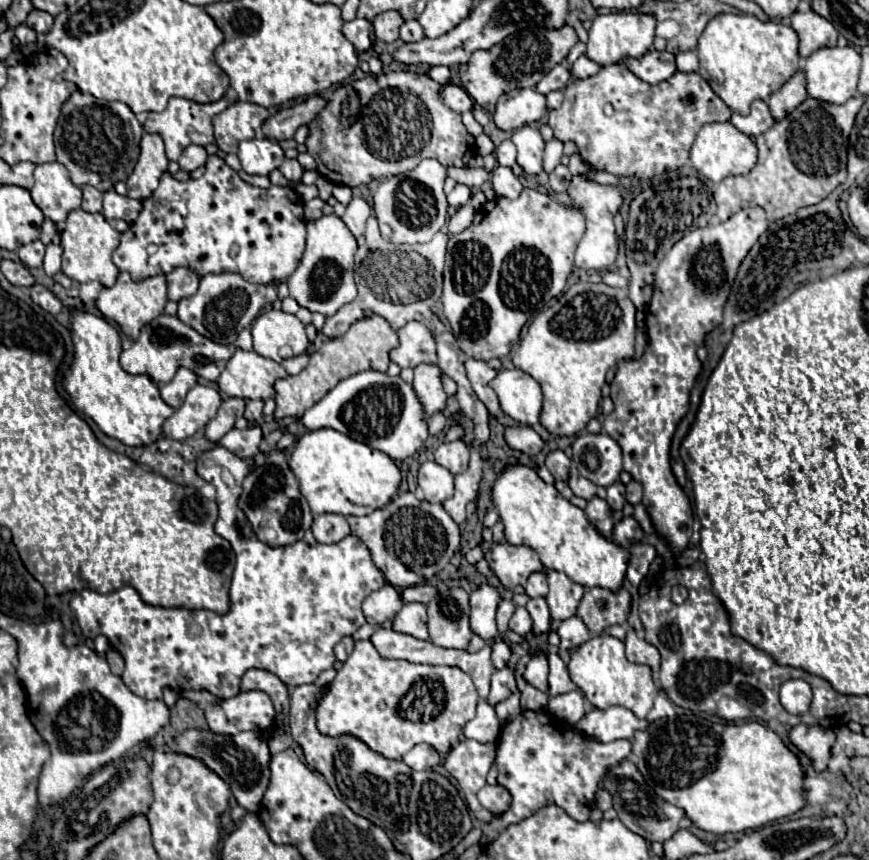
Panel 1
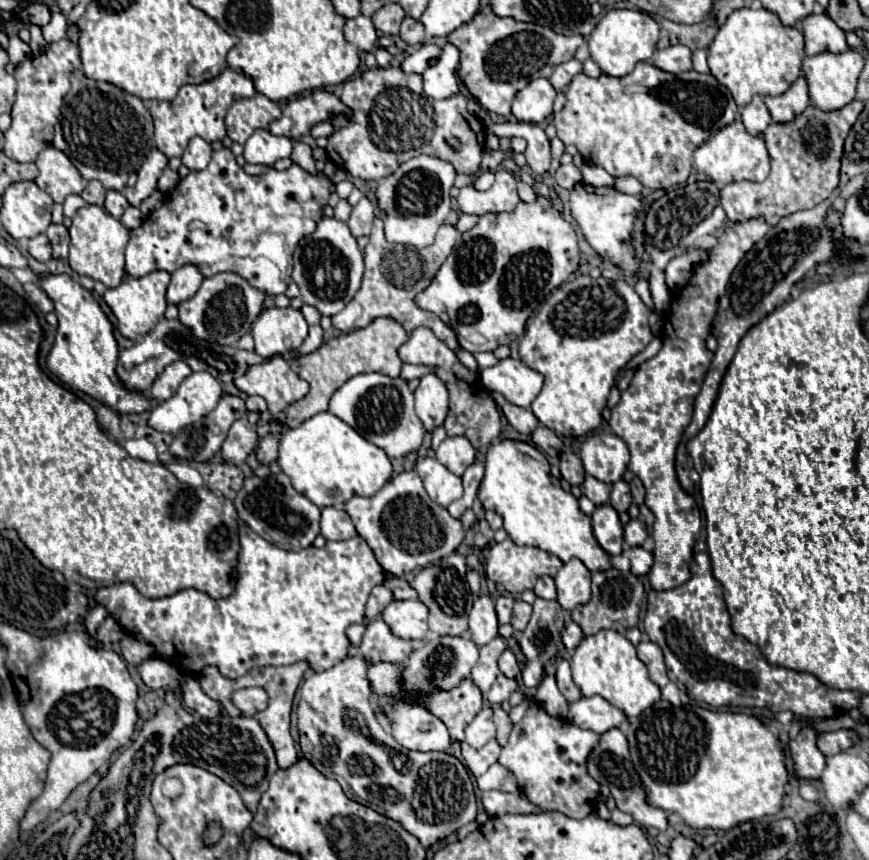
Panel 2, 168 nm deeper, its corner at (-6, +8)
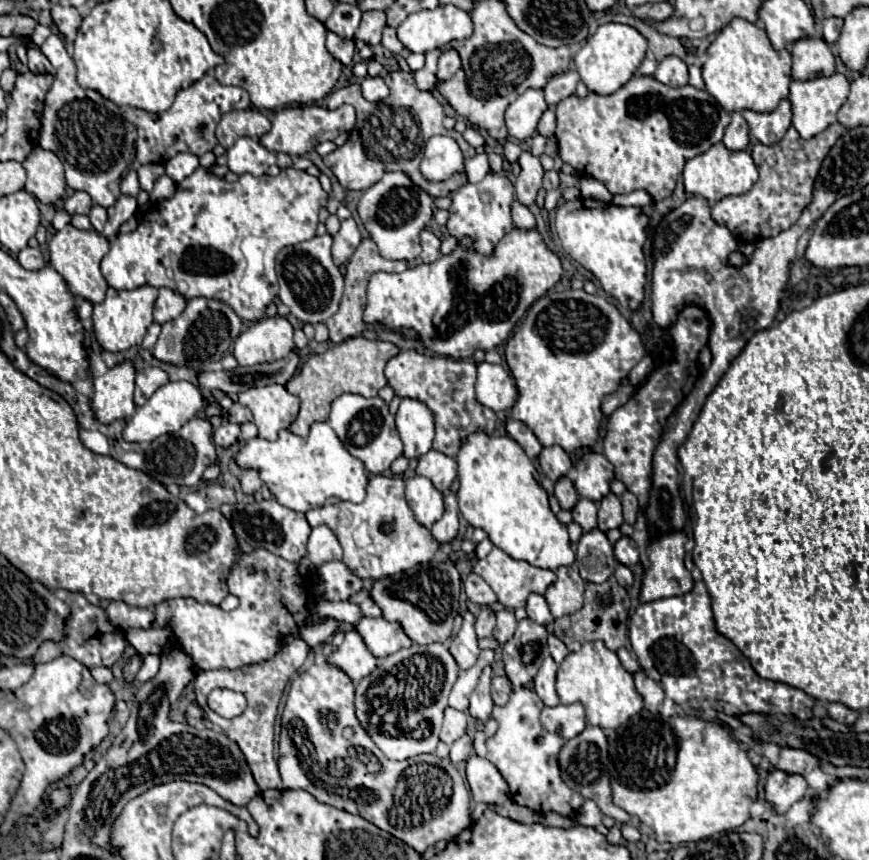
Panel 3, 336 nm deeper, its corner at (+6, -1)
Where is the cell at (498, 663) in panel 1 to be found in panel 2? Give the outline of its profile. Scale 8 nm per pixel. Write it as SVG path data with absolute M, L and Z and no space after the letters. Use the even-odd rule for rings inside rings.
M509 648L501 654L501 658L499 658L499 668L501 668L501 672L503 672L505 676L509 676L509 678L515 678L515 676L519 674L519 666L517 666L515 654L513 654Z

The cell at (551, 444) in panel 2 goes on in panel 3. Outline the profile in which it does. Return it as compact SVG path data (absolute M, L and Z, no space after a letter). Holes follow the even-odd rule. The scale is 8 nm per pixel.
M559 445L545 447L545 449L541 451L541 455L539 455L539 465L541 465L543 473L545 473L551 481L559 481L559 479L565 477L565 475L569 473L569 469L573 467L569 455L567 455Z

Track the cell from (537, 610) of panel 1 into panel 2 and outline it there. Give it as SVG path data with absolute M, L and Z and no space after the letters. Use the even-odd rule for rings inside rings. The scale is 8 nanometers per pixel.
M537 598L533 602L533 616L523 630L523 640L519 642L527 658L527 668L523 670L523 682L527 688L535 688L541 682L545 662L557 656L563 620L565 612L557 600Z

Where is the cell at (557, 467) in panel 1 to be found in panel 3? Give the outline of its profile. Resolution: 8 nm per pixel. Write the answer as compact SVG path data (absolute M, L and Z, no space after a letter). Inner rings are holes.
M563 477L555 483L555 497L557 497L561 509L567 509L567 511L571 511L575 507L575 503L579 501L577 491L575 491L571 479L567 479L567 477Z

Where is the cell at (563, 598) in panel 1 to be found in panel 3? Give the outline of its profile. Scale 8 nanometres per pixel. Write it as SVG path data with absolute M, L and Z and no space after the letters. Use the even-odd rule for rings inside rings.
M559 567L557 581L545 593L553 617L571 615L583 607L583 589L585 581L581 579L577 567Z

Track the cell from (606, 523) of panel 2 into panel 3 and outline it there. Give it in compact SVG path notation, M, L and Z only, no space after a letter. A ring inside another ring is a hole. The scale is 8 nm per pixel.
M593 529L581 535L577 541L577 565L581 577L591 583L603 583L613 575L617 559L613 557L613 547L603 531Z

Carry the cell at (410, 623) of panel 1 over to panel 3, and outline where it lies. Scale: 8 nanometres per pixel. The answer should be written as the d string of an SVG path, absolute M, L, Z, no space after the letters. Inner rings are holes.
M363 617L355 625L355 631L359 631L365 647L375 657L387 657L387 655L411 645L411 639L405 635L401 625L389 623L383 617L377 617L377 619Z

